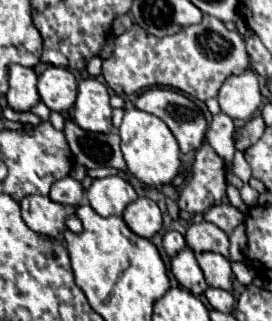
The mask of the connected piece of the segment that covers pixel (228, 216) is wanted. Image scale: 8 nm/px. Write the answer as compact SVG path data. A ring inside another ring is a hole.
M228 201L218 203L218 205L210 207L210 209L204 213L204 219L206 219L207 222L218 225L218 227L224 229L228 235L244 221L244 217L246 217L246 215L244 215L242 211L238 211L234 205L230 205Z

